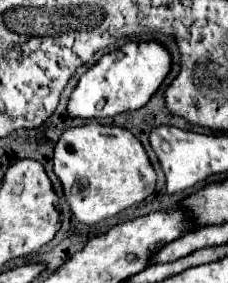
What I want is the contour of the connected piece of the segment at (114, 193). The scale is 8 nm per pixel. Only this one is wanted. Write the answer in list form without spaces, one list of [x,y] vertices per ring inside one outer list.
[[[89,122],[67,128],[55,146],[53,172],[63,184],[75,218],[85,224],[111,218],[155,192],[155,170],[145,148],[129,130],[119,126]]]

